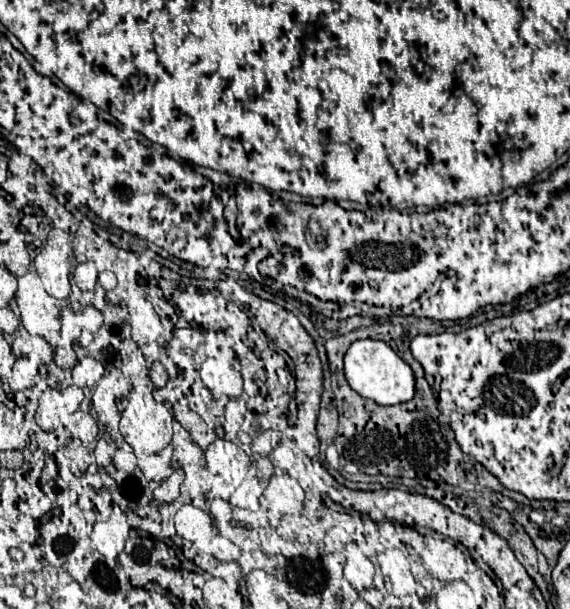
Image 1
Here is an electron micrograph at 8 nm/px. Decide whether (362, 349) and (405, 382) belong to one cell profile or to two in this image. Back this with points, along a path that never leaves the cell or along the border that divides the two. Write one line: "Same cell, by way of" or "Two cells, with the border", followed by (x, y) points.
Same cell, by way of (385, 367)

